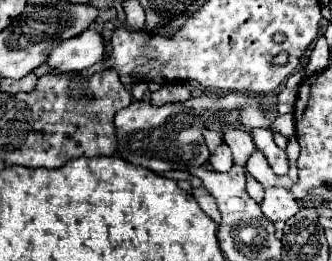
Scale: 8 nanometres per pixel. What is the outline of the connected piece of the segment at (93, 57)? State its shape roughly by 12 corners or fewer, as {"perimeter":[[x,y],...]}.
{"perimeter":[[93,29],[63,41],[47,65],[57,73],[89,69],[105,57],[105,37]]}

